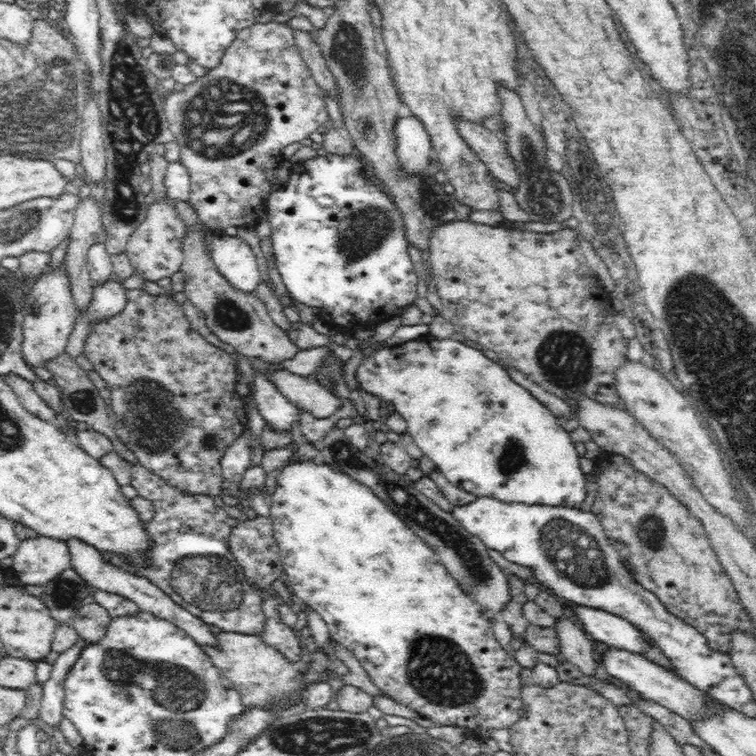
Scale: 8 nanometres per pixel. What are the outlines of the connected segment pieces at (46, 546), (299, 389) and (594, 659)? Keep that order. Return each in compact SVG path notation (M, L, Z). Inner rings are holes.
M48 536L22 540L9 569L20 583L44 586L71 567L69 547Z
M286 369L269 374L278 390L294 405L316 418L328 418L341 407L341 398L316 381L316 374L298 376Z
M570 618L555 624L556 633L561 638L560 654L565 657L566 661L579 668L584 675L594 678L598 664L598 651L594 650L592 640L586 638L582 632L583 628L580 627Z

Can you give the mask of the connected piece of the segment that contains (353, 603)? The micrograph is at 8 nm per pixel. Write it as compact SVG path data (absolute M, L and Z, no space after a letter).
M288 460L276 477L277 486L271 496L269 516L273 524L272 534L279 547L283 573L288 575L294 594L302 603L313 609L327 625L330 638L354 654L372 682L384 695L394 701L416 710L418 714L432 718L442 726L464 726L476 732L480 738L488 738L490 728L508 728L524 716L524 703L521 700L520 665L510 653L506 653L492 635L492 624L481 612L480 604L472 602L458 586L458 582L446 572L432 548L428 548L396 513L393 513L373 492L344 472L334 470L326 463L317 464L308 460Z

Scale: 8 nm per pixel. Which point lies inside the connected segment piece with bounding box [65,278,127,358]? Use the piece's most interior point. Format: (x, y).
(109, 299)

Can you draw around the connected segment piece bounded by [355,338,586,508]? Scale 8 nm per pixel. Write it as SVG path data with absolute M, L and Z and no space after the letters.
M450 338L435 339L429 342L416 339L400 342L400 344L378 343L373 354L368 357L364 356L358 363L355 377L358 383L357 390L376 395L380 402L388 401L393 404L394 412L407 422L407 432L412 436L413 441L438 466L445 478L463 492L472 492L476 497L492 497L502 502L547 504L547 506L552 507L580 508L580 504L586 500L586 480L584 480L584 474L580 470L576 446L572 444L568 432L562 430L562 426L558 426L557 416L553 415L536 397L533 397L531 392L513 381L502 366L490 358L486 358L479 350Z

